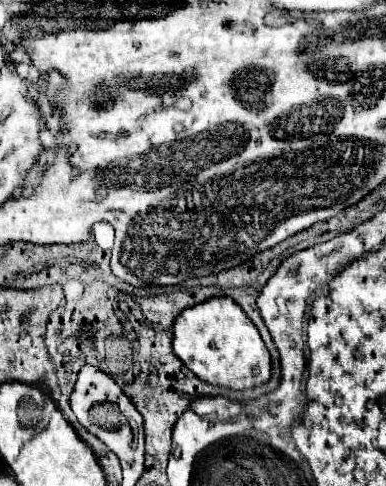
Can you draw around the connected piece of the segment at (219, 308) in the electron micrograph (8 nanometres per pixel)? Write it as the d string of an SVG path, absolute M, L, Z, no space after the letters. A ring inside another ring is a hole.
M209 298L183 310L173 324L173 352L199 380L213 386L249 390L271 378L271 354L255 324L231 298Z

